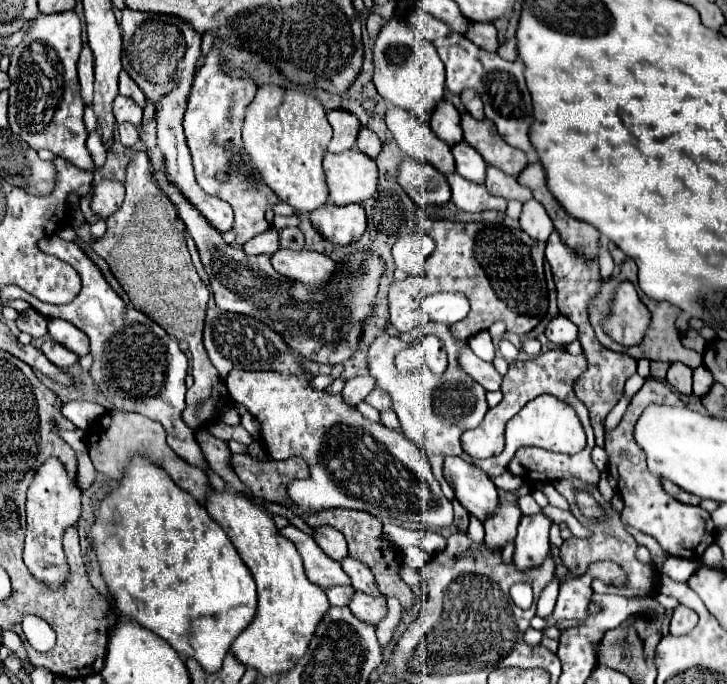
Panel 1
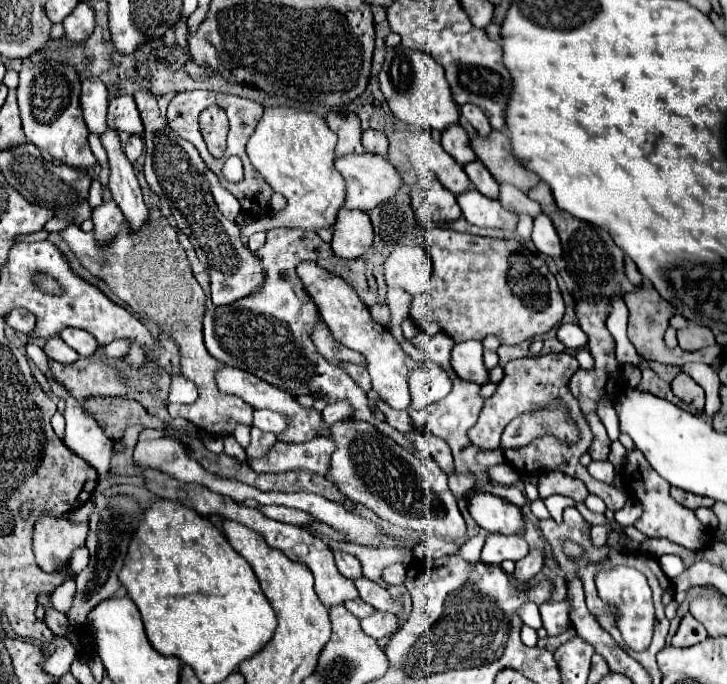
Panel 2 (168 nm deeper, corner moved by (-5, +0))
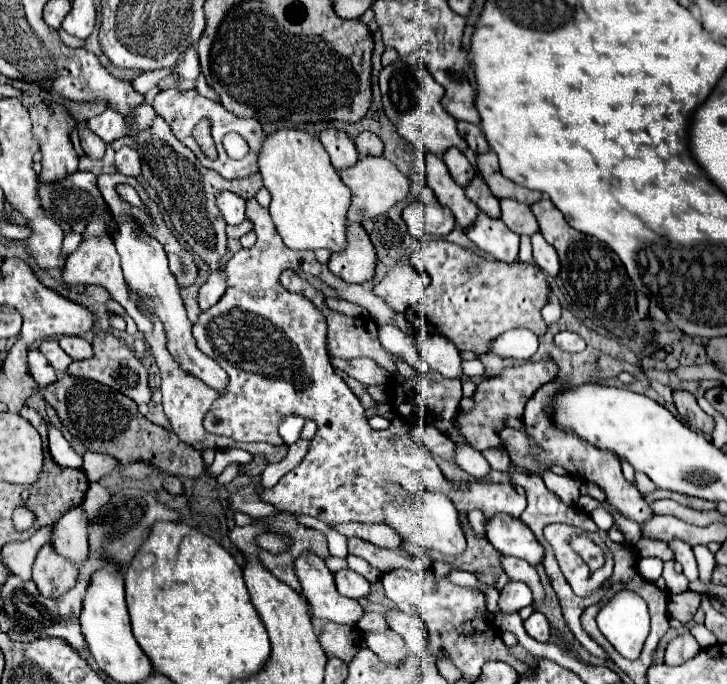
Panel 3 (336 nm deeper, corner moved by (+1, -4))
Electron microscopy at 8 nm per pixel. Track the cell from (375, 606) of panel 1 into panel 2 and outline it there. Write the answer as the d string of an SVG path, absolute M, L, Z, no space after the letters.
M376 610L374 614L362 618L362 620L360 620L360 626L362 626L362 630L364 630L368 636L380 640L380 638L384 638L384 636L388 636L388 634L394 634L394 632L398 630L398 618L396 618L394 614L390 614L390 612L380 612L380 610Z

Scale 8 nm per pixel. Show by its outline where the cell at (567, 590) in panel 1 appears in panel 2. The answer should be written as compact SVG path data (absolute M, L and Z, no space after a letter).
M566 596L562 602L548 602L540 606L540 616L548 636L558 636L570 628L570 598Z

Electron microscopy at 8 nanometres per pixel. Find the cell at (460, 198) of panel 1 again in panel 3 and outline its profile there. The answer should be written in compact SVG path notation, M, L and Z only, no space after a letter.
M478 214L474 228L466 234L486 256L500 262L518 260L518 240L520 236L512 232L502 220L490 220L490 216Z

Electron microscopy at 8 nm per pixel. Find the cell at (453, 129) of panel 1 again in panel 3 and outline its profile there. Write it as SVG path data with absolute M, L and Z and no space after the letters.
M450 148L450 152L446 152L442 158L450 170L450 176L456 180L456 184L466 186L474 178L474 168L470 166L470 162L466 160L466 156L462 152Z

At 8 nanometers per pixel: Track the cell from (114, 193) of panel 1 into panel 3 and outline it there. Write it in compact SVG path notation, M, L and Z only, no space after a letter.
M110 234L102 236L102 238L90 238L90 240L84 240L78 250L74 254L70 254L66 258L66 264L62 268L62 280L68 284L68 286L90 286L90 284L98 284L98 286L104 286L110 296L128 312L128 316L138 324L138 330L142 334L148 334L152 330L152 322L138 312L134 300L130 298L128 294L128 286L124 282L124 276L122 276L122 268L120 268L120 256L114 248L114 240Z

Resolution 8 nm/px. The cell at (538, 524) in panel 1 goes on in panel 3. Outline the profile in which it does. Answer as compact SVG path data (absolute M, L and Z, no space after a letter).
M510 580L504 586L504 590L500 592L496 616L506 616L506 614L520 612L528 604L532 604L532 592L530 592L530 588L526 588L526 584L522 584L522 582L512 582Z

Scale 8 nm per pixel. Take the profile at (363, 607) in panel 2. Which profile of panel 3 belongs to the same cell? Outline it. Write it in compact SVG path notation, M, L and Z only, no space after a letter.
M366 612L366 614L358 620L356 626L358 626L360 630L368 630L368 632L384 632L384 630L390 628L388 622L386 622L386 618L384 618L382 614L374 614L374 612Z

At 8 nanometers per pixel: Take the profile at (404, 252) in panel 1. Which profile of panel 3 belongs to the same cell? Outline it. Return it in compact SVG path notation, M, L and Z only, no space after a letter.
M402 262L388 270L388 274L372 288L394 312L406 312L408 306L416 304L422 296L430 278L412 268L412 264Z

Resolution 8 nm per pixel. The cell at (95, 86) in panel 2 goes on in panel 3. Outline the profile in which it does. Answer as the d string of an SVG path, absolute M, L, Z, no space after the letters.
M78 122L78 132L80 132L80 142L82 142L84 154L92 160L100 160L106 152L106 144L102 140L98 140L92 132L86 132L86 122Z

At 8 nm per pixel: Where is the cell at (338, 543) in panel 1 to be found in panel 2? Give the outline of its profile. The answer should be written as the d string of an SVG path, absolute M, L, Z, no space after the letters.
M334 550L334 560L336 560L338 570L340 570L346 578L354 580L354 578L362 576L362 564L360 564L360 560L358 560L356 556L352 556L352 554L348 554L348 552L342 552L342 550Z

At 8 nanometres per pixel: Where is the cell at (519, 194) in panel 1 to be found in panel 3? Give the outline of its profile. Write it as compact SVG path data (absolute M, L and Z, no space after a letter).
M506 198L506 200L500 200L500 208L502 208L502 220L516 234L532 236L538 232L538 222L534 220L530 206Z

